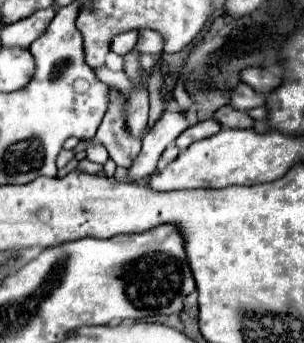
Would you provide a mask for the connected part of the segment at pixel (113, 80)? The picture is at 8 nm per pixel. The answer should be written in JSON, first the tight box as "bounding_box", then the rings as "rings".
{"bounding_box":[94,63,133,95],"rings":[[[107,63],[103,67],[94,70],[94,72],[100,81],[105,83],[112,89],[117,89],[118,91],[121,91],[121,93],[123,93],[124,95],[127,95],[127,93],[129,93],[131,89],[133,89],[133,84],[129,77],[127,77],[126,73],[124,71],[108,72]]]}

